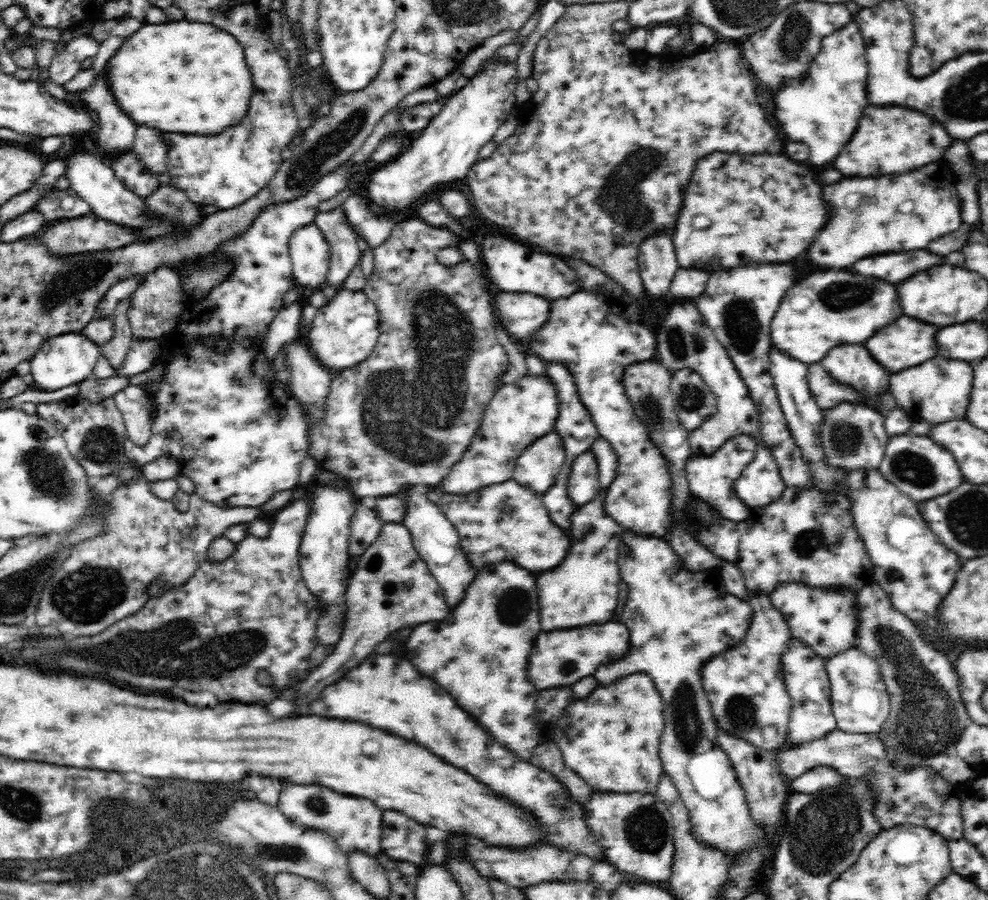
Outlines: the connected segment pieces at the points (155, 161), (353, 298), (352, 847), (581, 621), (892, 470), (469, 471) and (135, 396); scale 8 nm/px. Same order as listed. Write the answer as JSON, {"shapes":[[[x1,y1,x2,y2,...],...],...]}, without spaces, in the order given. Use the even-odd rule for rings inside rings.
{"shapes":[[[137,125,132,149,136,151,139,161,148,170,153,170,161,176,165,175,169,159,169,144,165,134,160,130]],[[342,289,311,320,307,343,325,368,352,368,370,356,378,342,378,309,363,290]],[[282,782,276,807,294,825,303,829,324,831,344,853,360,851,377,856,381,852,382,810,372,800,338,794,326,786,298,786,294,782]],[[600,437,591,450,598,458,599,488,602,492,592,502,580,506,571,517,568,530,570,548,562,562,536,578,542,630,607,623,618,604,618,585,622,580,618,559,621,538,626,530,605,510,606,492,618,476,618,456,607,440]],[[911,432,889,436,879,472,886,481,896,485,898,490,916,502,949,493,962,484,962,472,958,472,954,456,930,440,928,435,917,436]],[[528,375,500,387,480,418,478,434,460,461,439,484,446,494,470,494,485,486,513,480,518,457,538,439,553,430,558,418,558,399,546,377]],[[128,385,118,390,112,398,123,414,127,438,136,447,146,447,150,442,151,426,150,412,152,412,152,401,148,393,144,393,138,385]]]}

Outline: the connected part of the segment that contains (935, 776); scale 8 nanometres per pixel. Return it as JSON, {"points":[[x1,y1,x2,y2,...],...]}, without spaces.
{"points":[[837,728,824,738,776,753,776,762,787,781,802,776,809,770,829,766,843,776,863,776,877,792,875,817,883,829,898,825,926,827,940,833,948,842,963,838,960,796,953,792,953,784,930,767,902,771,886,759,886,749,877,734,852,734]]}

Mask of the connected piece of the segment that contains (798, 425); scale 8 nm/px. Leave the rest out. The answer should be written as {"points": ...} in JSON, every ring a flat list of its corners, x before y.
{"points":[[773,344,769,350,770,368,769,373,773,378,775,389,783,410,785,421,789,426,792,437,796,439,804,459,812,467,815,488,826,492,832,484,838,480,838,471,826,463,822,448,820,448,819,432,822,422,823,409,814,400,807,381,807,364,792,358,789,354,778,350]]}

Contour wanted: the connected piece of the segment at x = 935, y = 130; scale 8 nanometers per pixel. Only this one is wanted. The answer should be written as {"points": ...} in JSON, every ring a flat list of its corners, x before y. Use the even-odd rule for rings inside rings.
{"points":[[868,105,850,144,846,146,846,150,842,150,842,154,834,158,832,164,844,177,900,174,930,162,934,164,938,158,942,158,944,150,950,144,952,137,946,133,946,129,926,114,918,114,918,111,908,110,904,106,876,108]]}

